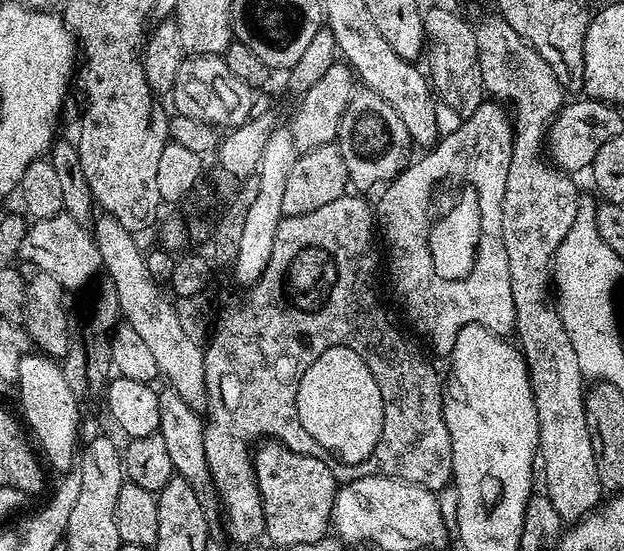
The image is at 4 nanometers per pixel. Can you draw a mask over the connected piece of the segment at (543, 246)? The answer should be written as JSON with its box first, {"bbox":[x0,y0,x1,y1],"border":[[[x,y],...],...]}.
{"bbox":[477,20,605,523],"border":[[[494,20],[478,26],[477,55],[481,59],[484,90],[495,101],[505,103],[514,124],[512,163],[509,165],[508,178],[505,179],[505,199],[501,207],[501,240],[505,243],[509,259],[509,279],[513,287],[515,304],[515,333],[517,344],[527,360],[527,370],[531,376],[535,396],[539,424],[537,457],[541,462],[541,481],[547,484],[545,496],[553,503],[553,507],[557,507],[557,515],[561,515],[563,522],[574,523],[600,508],[605,490],[597,475],[593,439],[589,435],[589,423],[585,419],[585,378],[581,371],[581,363],[577,363],[577,351],[573,351],[569,331],[565,331],[565,323],[559,314],[557,294],[553,288],[555,252],[557,247],[561,247],[561,239],[569,235],[569,227],[573,227],[573,219],[577,219],[577,211],[581,204],[579,189],[575,186],[576,178],[570,173],[556,169],[550,160],[545,159],[547,130],[551,128],[552,121],[565,104],[565,90],[561,83],[557,83],[557,75],[553,75],[549,63],[545,63],[545,59],[537,55],[537,51],[529,42],[521,39],[521,35],[517,35],[517,31],[513,31],[513,27],[509,27],[507,21]]]}

